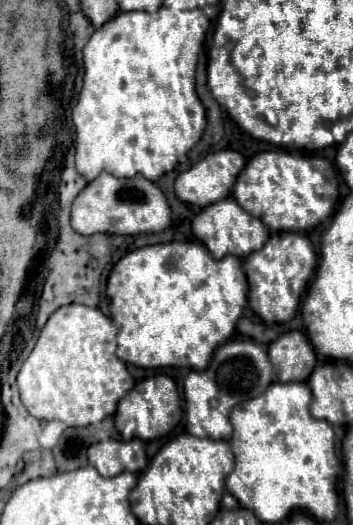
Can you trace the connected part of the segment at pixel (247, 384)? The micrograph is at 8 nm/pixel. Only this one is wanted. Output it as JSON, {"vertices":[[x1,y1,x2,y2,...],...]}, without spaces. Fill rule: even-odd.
{"vertices":[[233,340,223,344,221,348,217,348,211,364,205,370,191,370,183,382,187,432,199,438,229,440,229,436,233,434,233,426,229,424,231,408,239,402,259,396,271,382,273,366,267,358,267,346,253,340]]}

